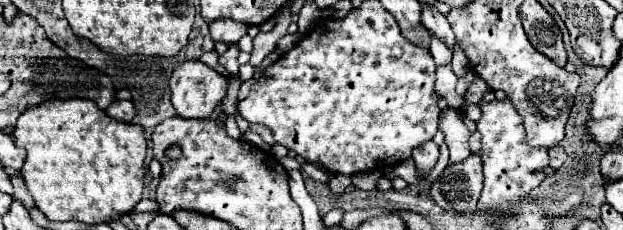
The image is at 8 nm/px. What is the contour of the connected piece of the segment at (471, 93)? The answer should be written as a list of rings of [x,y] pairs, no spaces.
[[[480,78],[478,80],[474,80],[474,84],[470,84],[468,86],[468,90],[466,90],[466,96],[464,96],[464,106],[460,108],[460,116],[464,118],[464,114],[466,114],[466,106],[470,106],[470,104],[476,104],[476,102],[480,102],[480,98],[482,98],[482,94],[488,90],[488,86],[486,86],[486,82],[482,82]]]

